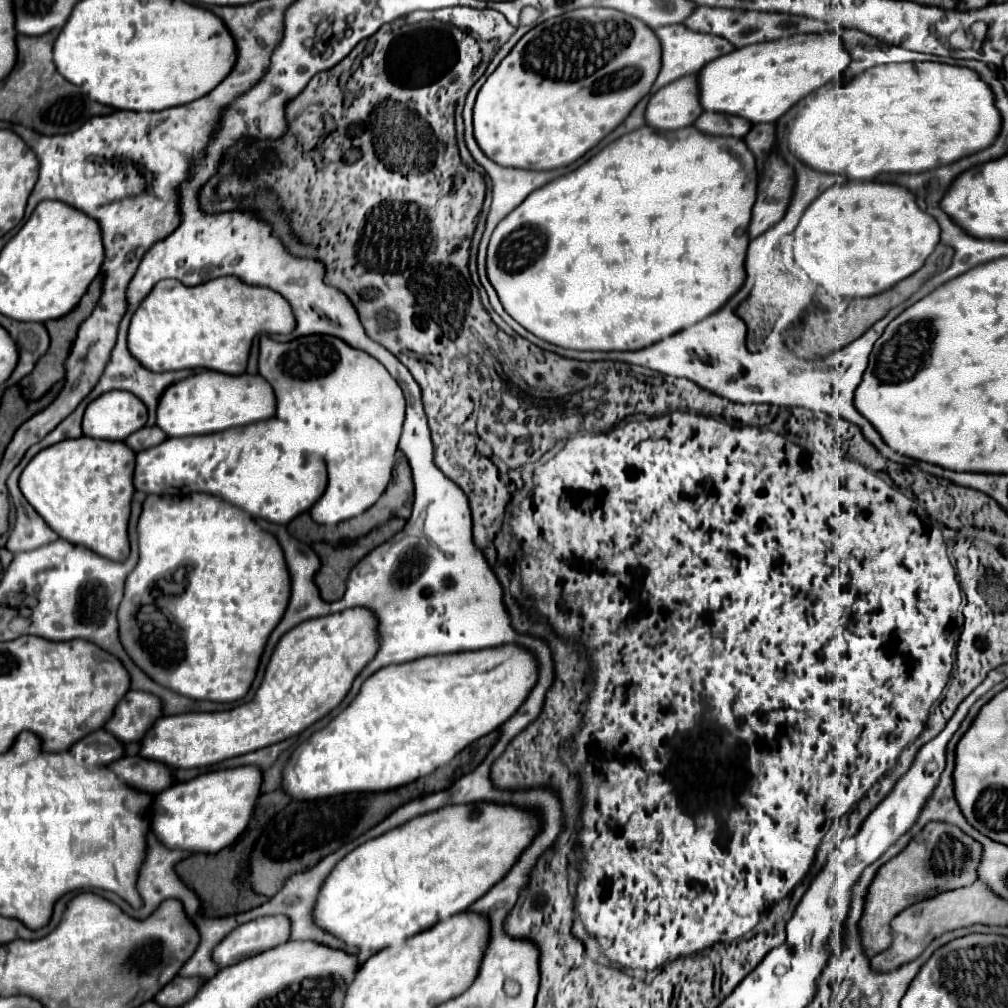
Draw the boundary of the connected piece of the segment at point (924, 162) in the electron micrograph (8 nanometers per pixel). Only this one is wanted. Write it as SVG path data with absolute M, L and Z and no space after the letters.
M908 62L908 64L888 64L888 66L870 68L870 70L862 72L860 76L856 76L846 86L832 86L832 88L826 88L822 92L812 94L810 98L806 98L802 102L798 114L788 124L786 144L788 144L788 150L796 158L800 158L804 164L808 164L814 170L830 172L830 174L844 174L850 180L870 180L882 172L926 172L930 168L938 168L938 164L950 164L954 160L960 160L964 156L970 156L970 154L994 144L994 140L1000 134L1000 128L1002 128L1002 116L1000 116L1000 110L996 108L996 96L994 96L992 88L988 88L988 84L982 82L978 72L974 72L970 68L962 68L962 66L944 64L944 62L918 62L918 68Z

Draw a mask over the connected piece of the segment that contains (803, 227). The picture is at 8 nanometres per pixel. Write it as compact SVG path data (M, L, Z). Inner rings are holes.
M846 182L830 186L806 208L794 230L794 260L826 292L864 298L884 292L920 270L938 242L938 222L918 208L916 196L908 188Z

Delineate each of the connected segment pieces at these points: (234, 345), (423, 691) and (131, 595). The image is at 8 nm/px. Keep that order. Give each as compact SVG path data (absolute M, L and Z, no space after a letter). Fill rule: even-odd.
M222 276L198 286L162 280L132 316L128 348L152 372L208 368L242 374L256 334L290 334L292 330L294 312L290 302L266 286L244 284L236 276Z
M518 644L458 654L436 654L424 656L422 660L410 660L408 664L386 666L366 680L346 710L296 748L286 764L282 788L296 800L314 800L332 794L380 792L410 784L448 764L474 740L502 726L522 706L536 682L538 660L530 650Z
M190 494L184 498L148 496L142 506L142 516L138 520L138 546L140 546L140 560L138 560L138 566L132 570L132 574L126 580L124 598L118 608L120 640L126 648L126 652L130 652L130 658L152 680L158 680L158 684L162 684L182 696L190 696L194 700L212 700L212 702L234 702L234 700L244 698L256 678L256 670L258 670L264 646L268 642L268 636L282 620L282 616L288 608L288 602L290 602L290 588L292 588L290 572L288 572L284 552L282 552L276 536L262 530L250 514L242 512L240 508L236 508L228 502L222 502L218 496L210 496L210 494Z

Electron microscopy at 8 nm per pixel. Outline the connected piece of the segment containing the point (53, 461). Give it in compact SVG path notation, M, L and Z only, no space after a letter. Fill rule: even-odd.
M80 436L38 452L20 476L20 490L60 538L122 562L130 556L128 518L134 466L136 452L124 442Z

